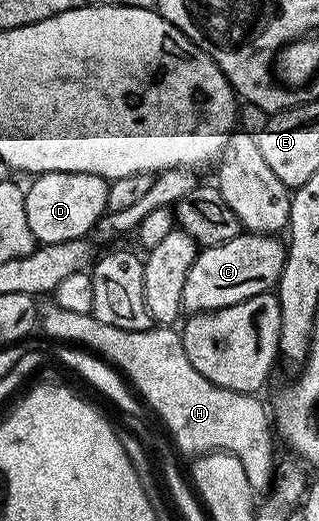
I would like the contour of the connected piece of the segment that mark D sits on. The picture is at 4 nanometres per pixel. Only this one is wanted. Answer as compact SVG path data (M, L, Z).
M50 171L36 175L25 187L25 217L36 244L60 243L90 236L97 221L107 214L108 180L93 173Z

